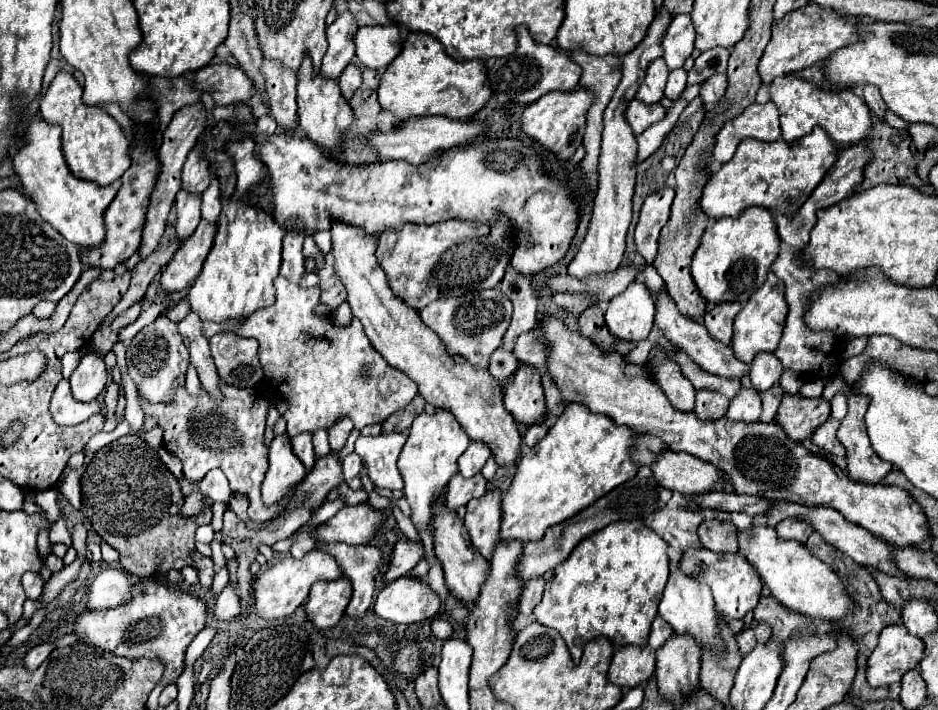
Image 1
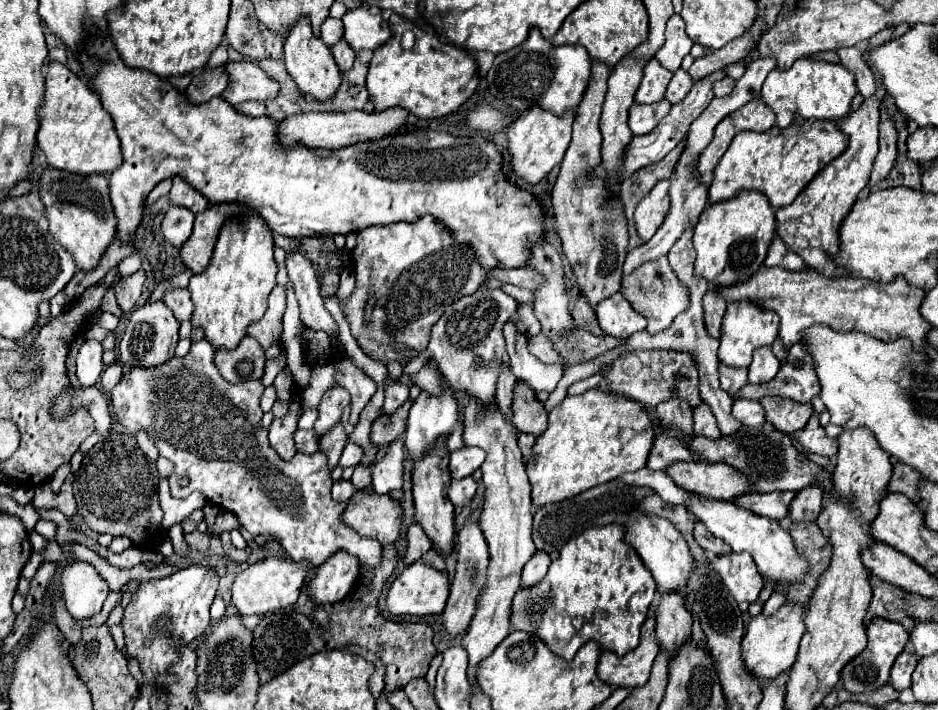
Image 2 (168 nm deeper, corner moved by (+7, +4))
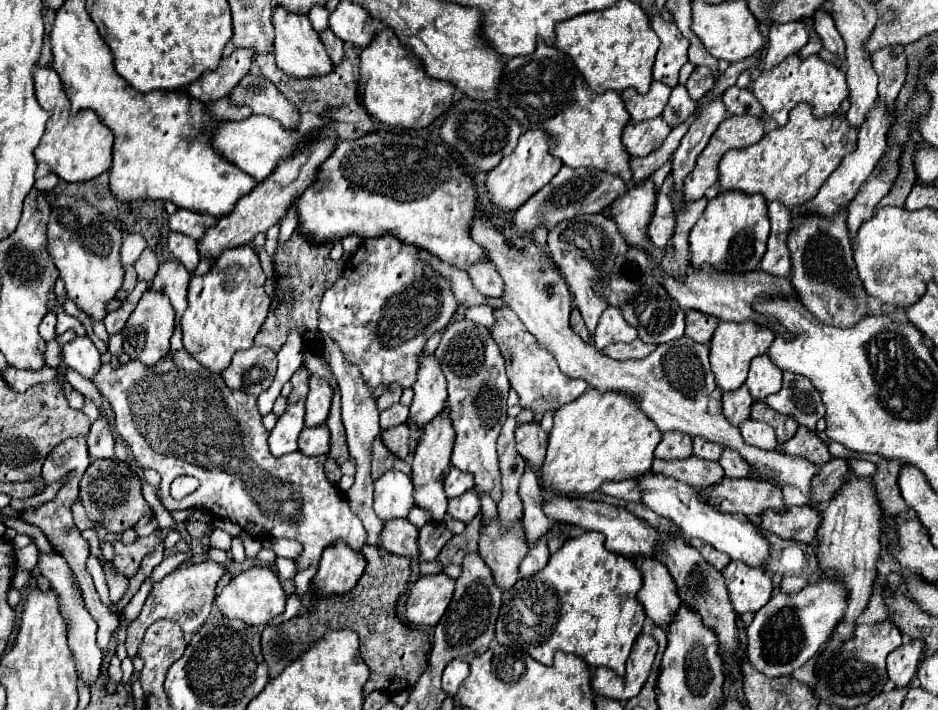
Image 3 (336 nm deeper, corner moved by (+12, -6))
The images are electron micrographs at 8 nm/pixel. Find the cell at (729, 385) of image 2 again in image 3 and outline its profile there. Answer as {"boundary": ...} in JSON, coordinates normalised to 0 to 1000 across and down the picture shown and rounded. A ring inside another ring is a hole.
{"boundary":[[[789,544],[783,552],[772,552],[772,558],[770,558],[772,586],[776,589],[776,594],[780,600],[789,600],[793,592],[800,589],[802,566],[804,566],[804,561],[800,558],[795,544]]]}

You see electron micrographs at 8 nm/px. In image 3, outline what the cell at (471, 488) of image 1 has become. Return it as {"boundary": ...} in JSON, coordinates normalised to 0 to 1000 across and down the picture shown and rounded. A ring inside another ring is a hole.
{"boundary":[[[499,690],[488,704],[484,701],[478,707],[478,727],[484,732],[501,735],[510,721],[512,721],[512,699],[507,696],[507,690]]]}

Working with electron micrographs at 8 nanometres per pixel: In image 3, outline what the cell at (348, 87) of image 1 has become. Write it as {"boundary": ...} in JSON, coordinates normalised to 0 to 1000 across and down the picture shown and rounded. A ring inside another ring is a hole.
{"boundary":[[[352,39],[341,45],[341,56],[343,56],[343,62],[345,62],[352,85],[354,85],[354,87],[362,87],[362,85],[365,85],[365,76],[367,76],[367,70],[365,70],[365,56],[362,56]]]}

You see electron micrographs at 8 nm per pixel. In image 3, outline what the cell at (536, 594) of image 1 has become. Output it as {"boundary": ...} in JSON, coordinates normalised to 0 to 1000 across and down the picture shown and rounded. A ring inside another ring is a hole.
{"boundary":[[[574,761],[565,775],[563,780],[559,783],[559,789],[554,792],[554,808],[557,811],[565,811],[574,803],[578,803],[582,794],[584,794],[584,786],[586,786],[586,777],[584,777],[584,769],[582,769],[582,761]]]}

